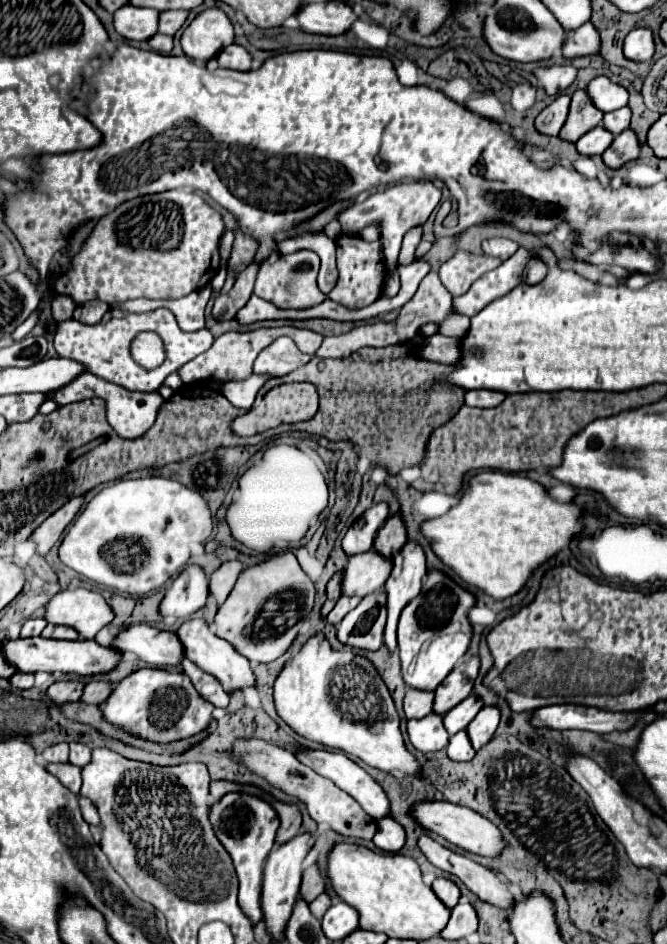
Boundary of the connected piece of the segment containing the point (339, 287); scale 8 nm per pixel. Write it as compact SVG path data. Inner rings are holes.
M339 235L337 239L337 269L339 279L335 289L329 293L329 297L347 309L361 309L369 303L373 303L381 295L381 285L385 281L385 263L381 261L381 249L379 243L367 243L353 235Z

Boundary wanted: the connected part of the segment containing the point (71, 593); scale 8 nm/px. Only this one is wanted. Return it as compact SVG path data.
M63 589L55 593L45 605L45 621L53 625L65 625L81 633L85 639L93 639L99 629L111 623L113 611L105 599L89 589Z

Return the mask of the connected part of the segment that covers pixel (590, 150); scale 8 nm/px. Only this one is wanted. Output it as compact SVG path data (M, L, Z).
M603 125L587 131L583 137L579 137L579 141L575 143L577 145L577 151L583 153L583 155L601 155L613 141L613 133L609 133Z

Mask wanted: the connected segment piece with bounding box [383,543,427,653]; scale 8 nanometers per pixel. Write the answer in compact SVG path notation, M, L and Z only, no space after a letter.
M407 543L397 557L393 557L393 571L385 583L387 595L387 625L383 633L389 653L397 651L397 621L403 607L421 593L421 583L427 573L425 553L419 545Z

